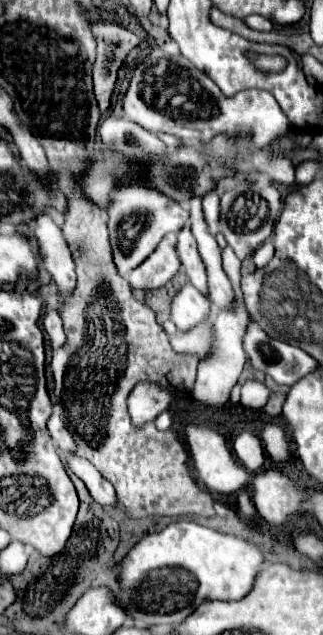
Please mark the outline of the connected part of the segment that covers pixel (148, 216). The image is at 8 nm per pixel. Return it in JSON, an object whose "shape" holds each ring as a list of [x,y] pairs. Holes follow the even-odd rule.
{"shape":[[[131,183],[127,187],[121,187],[117,191],[113,191],[111,195],[111,205],[107,209],[109,213],[109,235],[111,235],[111,249],[113,249],[113,263],[117,267],[117,273],[119,275],[127,275],[129,271],[133,271],[135,267],[139,267],[139,263],[143,263],[145,257],[149,257],[149,253],[159,245],[159,241],[171,233],[171,231],[181,231],[181,227],[185,227],[189,223],[189,211],[183,209],[179,203],[175,203],[173,199],[145,187],[145,185],[139,185],[139,183]],[[129,215],[137,215],[137,217],[145,217],[145,223],[147,223],[147,229],[137,237],[133,239],[131,247],[121,247],[119,245],[119,239],[117,239],[117,231],[119,231],[119,225],[123,219],[127,219]]]}

